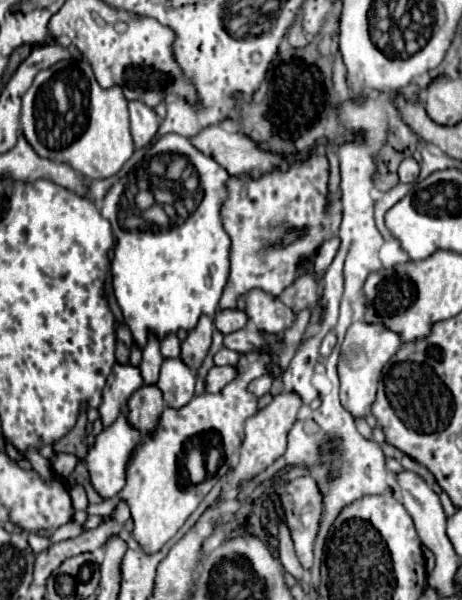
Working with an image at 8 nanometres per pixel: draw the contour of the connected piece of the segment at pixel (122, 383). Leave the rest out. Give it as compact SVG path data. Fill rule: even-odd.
M114 364L112 374L108 376L108 382L102 392L102 404L100 404L100 418L104 426L110 426L118 414L126 408L128 398L132 392L136 392L142 386L142 374L138 372L138 366L126 364Z

